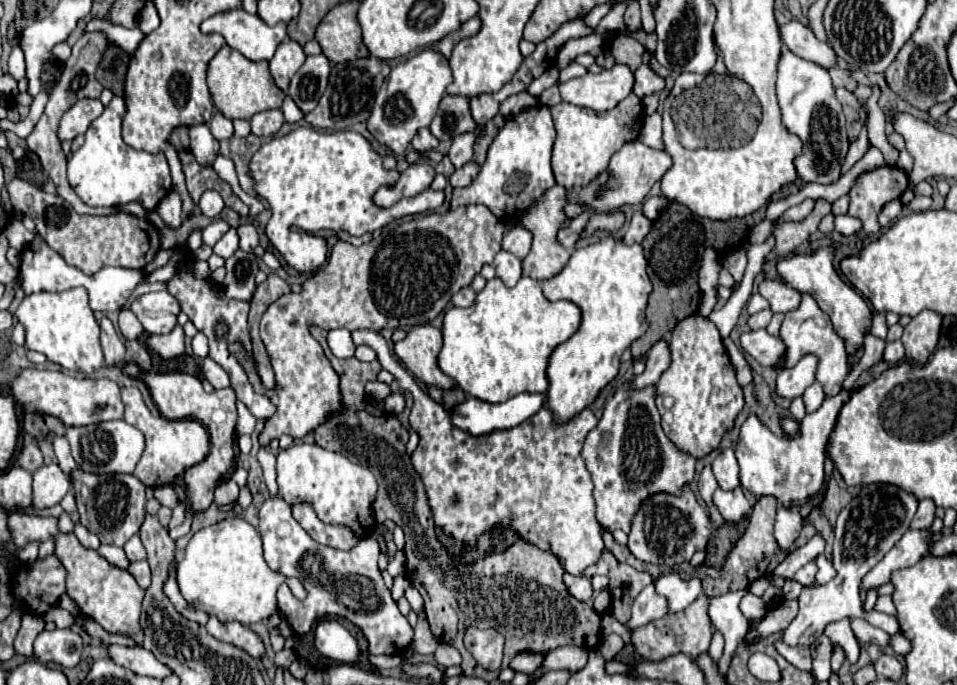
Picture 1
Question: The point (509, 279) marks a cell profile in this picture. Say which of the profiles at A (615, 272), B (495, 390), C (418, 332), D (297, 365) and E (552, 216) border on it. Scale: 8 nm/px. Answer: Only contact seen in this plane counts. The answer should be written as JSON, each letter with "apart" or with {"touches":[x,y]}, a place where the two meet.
{"A":"apart","B":{"touches":[505,284]},"C":"apart","D":{"touches":[496,254]},"E":{"touches":[521,267]}}

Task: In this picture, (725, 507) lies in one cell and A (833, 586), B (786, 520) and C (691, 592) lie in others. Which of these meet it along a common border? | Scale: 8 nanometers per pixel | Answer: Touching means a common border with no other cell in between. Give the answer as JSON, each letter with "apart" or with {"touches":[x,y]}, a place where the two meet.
{"A":"apart","B":"apart","C":"apart"}

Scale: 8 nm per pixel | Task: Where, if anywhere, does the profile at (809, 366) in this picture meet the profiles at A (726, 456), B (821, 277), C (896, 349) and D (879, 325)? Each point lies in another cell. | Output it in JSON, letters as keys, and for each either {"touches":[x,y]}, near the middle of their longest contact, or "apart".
{"A":"apart","B":"apart","C":"apart","D":"apart"}

